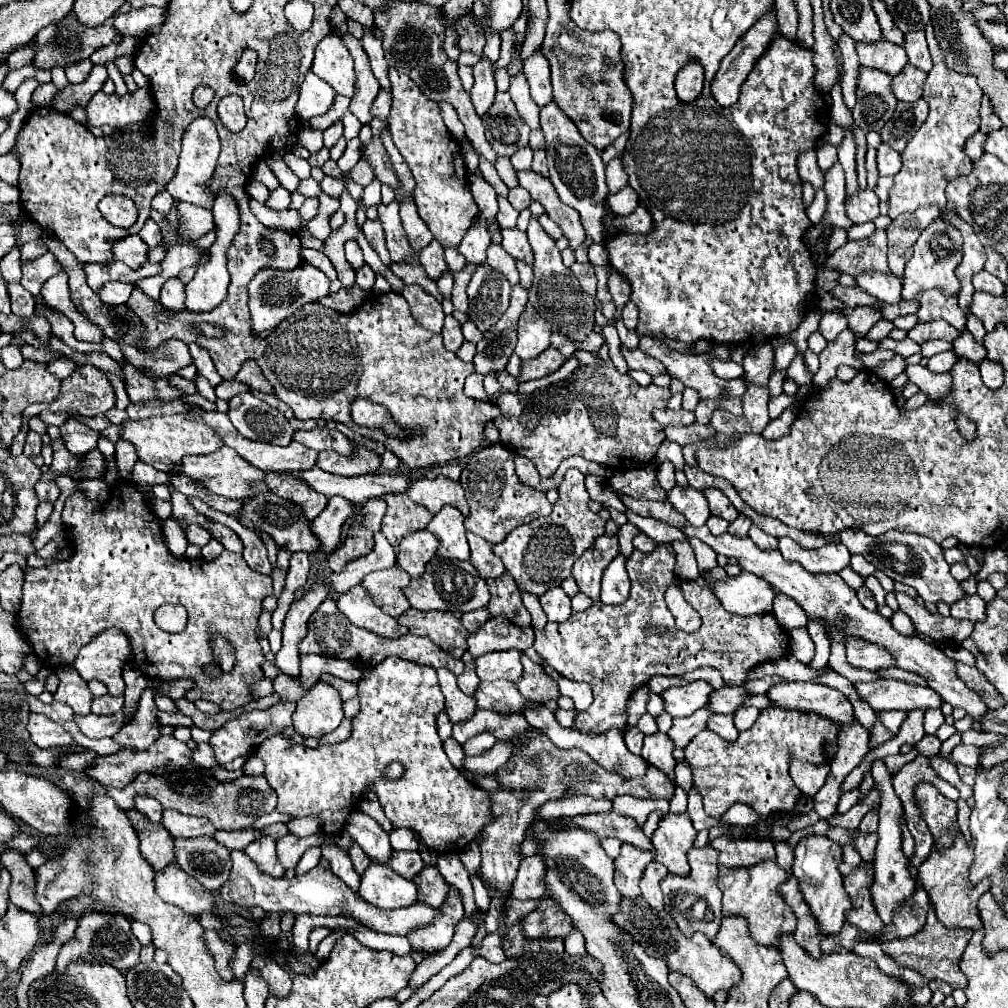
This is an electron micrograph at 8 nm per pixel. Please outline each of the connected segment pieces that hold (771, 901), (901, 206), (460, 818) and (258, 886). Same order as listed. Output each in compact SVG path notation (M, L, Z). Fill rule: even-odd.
M760 861L752 867L740 867L740 869L720 869L718 885L724 893L722 899L722 911L724 915L744 915L750 925L752 937L770 947L778 947L778 935L782 933L794 933L796 929L796 917L786 917L788 903L780 895L780 885L790 877L790 871L784 871L776 861Z
M928 23L926 25L926 41L928 41L928 49L934 61L934 67L930 69L926 81L924 81L924 99L930 105L930 113L928 119L924 121L924 125L916 131L916 135L908 141L906 149L902 151L902 171L898 175L894 175L894 187L890 191L890 211L888 215L892 219L896 219L900 213L914 213L920 207L938 207L940 211L940 219L950 223L952 227L956 227L962 237L964 237L964 259L962 263L956 267L956 277L960 281L960 293L958 293L958 301L960 301L960 309L968 311L968 303L972 301L972 275L984 269L986 263L986 253L984 247L980 245L972 225L966 225L964 219L960 219L960 215L952 209L948 209L948 199L946 199L946 185L962 175L972 173L974 169L974 161L964 153L964 145L968 141L968 137L972 137L974 133L978 133L980 129L980 99L982 99L982 91L978 89L976 77L970 75L962 75L956 73L954 69L950 69L944 61L944 55L940 53L940 47L936 43L934 37L934 29Z
M386 657L382 663L362 671L362 679L358 681L358 699L360 713L352 721L352 735L342 743L318 745L312 749L290 743L290 737L286 735L274 735L268 737L264 745L256 747L256 755L266 765L264 777L278 793L276 811L288 813L292 817L314 815L320 819L322 833L338 835L344 829L354 803L362 799L364 789L374 789L386 817L394 827L412 829L432 851L462 853L492 821L492 801L490 795L470 783L444 753L442 741L436 733L436 715L444 709L444 695L440 693L436 671L428 665L418 665L402 657ZM394 761L402 763L404 775L398 779L388 779L384 773Z
M230 851L232 857L232 871L230 879L224 883L220 889L222 899L230 901L240 907L262 907L270 913L284 913L292 911L296 915L300 913L312 913L312 915L350 915L352 919L360 921L362 925L368 925L368 929L378 931L378 933L394 933L394 935L406 935L422 925L430 925L440 913L438 909L426 905L426 903L416 903L410 905L408 909L398 909L398 911L380 911L374 905L362 901L340 877L336 877L332 871L326 871L322 867L314 867L312 871L304 875L296 875L294 879L274 879L268 877L258 869L258 865L244 853L244 851Z

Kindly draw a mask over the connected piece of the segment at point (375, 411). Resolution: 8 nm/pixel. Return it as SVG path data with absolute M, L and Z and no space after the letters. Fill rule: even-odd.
M356 399L356 403L352 403L352 419L356 423L360 423L360 425L380 427L388 435L402 435L402 429L396 427L396 423L392 421L390 413L382 405L370 403L366 399Z

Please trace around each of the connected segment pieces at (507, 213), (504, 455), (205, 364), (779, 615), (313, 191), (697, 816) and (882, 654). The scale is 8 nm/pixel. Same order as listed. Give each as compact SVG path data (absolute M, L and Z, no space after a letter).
M498 197L498 207L500 207L500 211L498 211L496 219L498 219L500 229L504 229L504 227L516 227L518 211L514 211L514 209L510 207L510 203L508 203L506 197Z
M488 445L480 449L478 453L468 455L462 459L462 477L460 485L464 489L466 501L470 505L470 515L464 521L464 527L488 543L496 545L506 539L506 535L520 527L522 523L530 523L538 517L544 517L550 513L552 505L548 503L546 495L542 491L532 491L528 485L524 485L516 471L514 471L514 457L512 451L504 445Z
M190 343L188 349L190 349L190 355L192 355L192 359L194 359L194 365L196 365L198 373L204 375L204 377L210 381L212 387L216 387L216 385L222 381L222 377L216 373L216 367L214 367L208 351L206 351L204 347L200 347L200 345L194 345L194 343Z
M784 595L774 597L774 617L780 623L780 627L784 627L786 631L796 627L806 627L808 623L808 617L804 617L804 611L794 601L790 601L790 597L784 597Z
M312 177L310 179L304 179L304 181L300 181L300 189L298 189L302 195L306 195L306 197L318 197L320 193L322 193L322 189L320 189L320 183L318 181L314 181Z
M692 787L692 789L688 791L688 815L690 815L696 831L710 829L710 827L714 827L714 825L722 825L718 819L712 819L710 815L706 815L702 797L696 787Z
M856 637L846 641L846 657L848 657L848 663L858 669L876 671L876 669L892 665L892 657L888 657L888 653L884 649L880 649L878 645L872 645L868 641L856 639Z

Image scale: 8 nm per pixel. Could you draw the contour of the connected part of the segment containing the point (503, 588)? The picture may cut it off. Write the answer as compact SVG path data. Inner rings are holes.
M504 573L496 579L486 579L486 583L488 583L490 595L492 595L492 599L488 603L488 611L492 617L504 615L520 627L530 625L530 613L522 605L520 591L518 591L518 585L512 575Z

